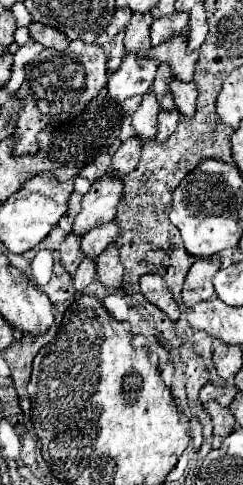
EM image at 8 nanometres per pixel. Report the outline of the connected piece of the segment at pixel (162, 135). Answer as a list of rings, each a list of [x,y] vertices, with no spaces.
[[[161,111],[159,113],[159,133],[155,137],[157,143],[163,143],[177,127],[179,123],[179,113],[177,111]]]

